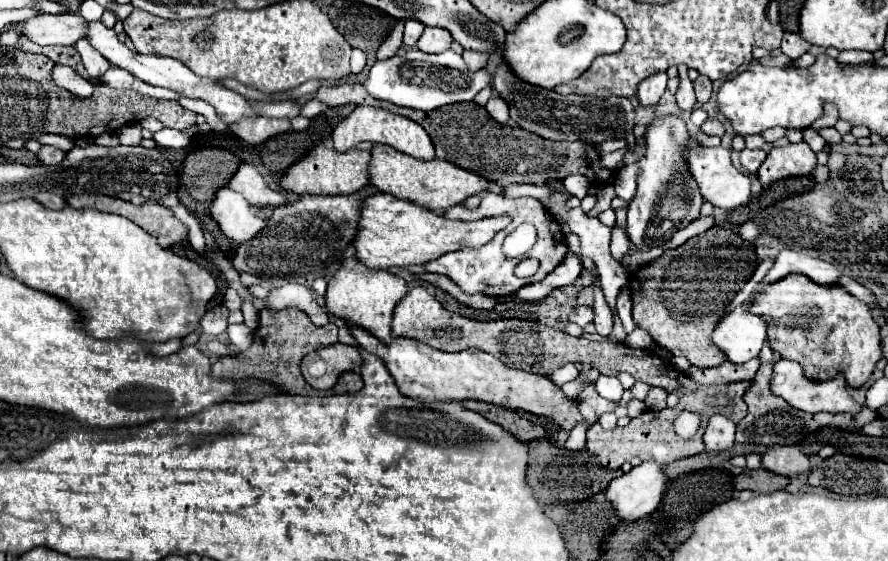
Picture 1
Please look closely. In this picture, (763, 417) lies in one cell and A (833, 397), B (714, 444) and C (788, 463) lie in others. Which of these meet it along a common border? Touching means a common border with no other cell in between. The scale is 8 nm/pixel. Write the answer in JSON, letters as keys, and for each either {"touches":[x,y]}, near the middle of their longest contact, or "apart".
{"A":{"touches":[782,397]},"B":{"touches":[734,432]},"C":{"touches":[782,444]}}

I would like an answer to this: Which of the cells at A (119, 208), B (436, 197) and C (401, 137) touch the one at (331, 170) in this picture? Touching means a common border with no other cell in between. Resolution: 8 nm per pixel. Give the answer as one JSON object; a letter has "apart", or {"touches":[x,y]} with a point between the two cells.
{"A":"apart","B":{"touches":[367,167]},"C":{"touches":[340,151]}}

